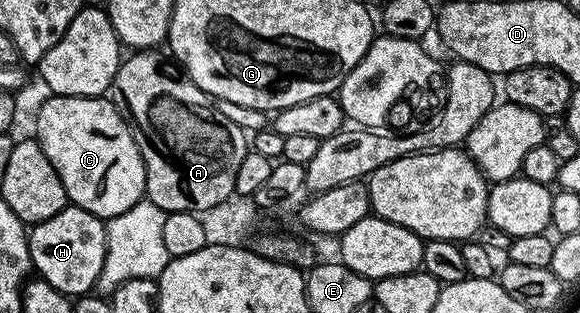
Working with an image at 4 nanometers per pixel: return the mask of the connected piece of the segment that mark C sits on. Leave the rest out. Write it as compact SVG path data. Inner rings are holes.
M46 96L41 110L37 113L37 133L35 139L43 147L47 159L55 167L59 179L65 188L65 196L80 209L87 210L91 215L108 219L115 215L123 215L135 203L145 197L145 164L139 155L139 147L129 130L129 124L119 115L112 100L99 97L62 97Z

